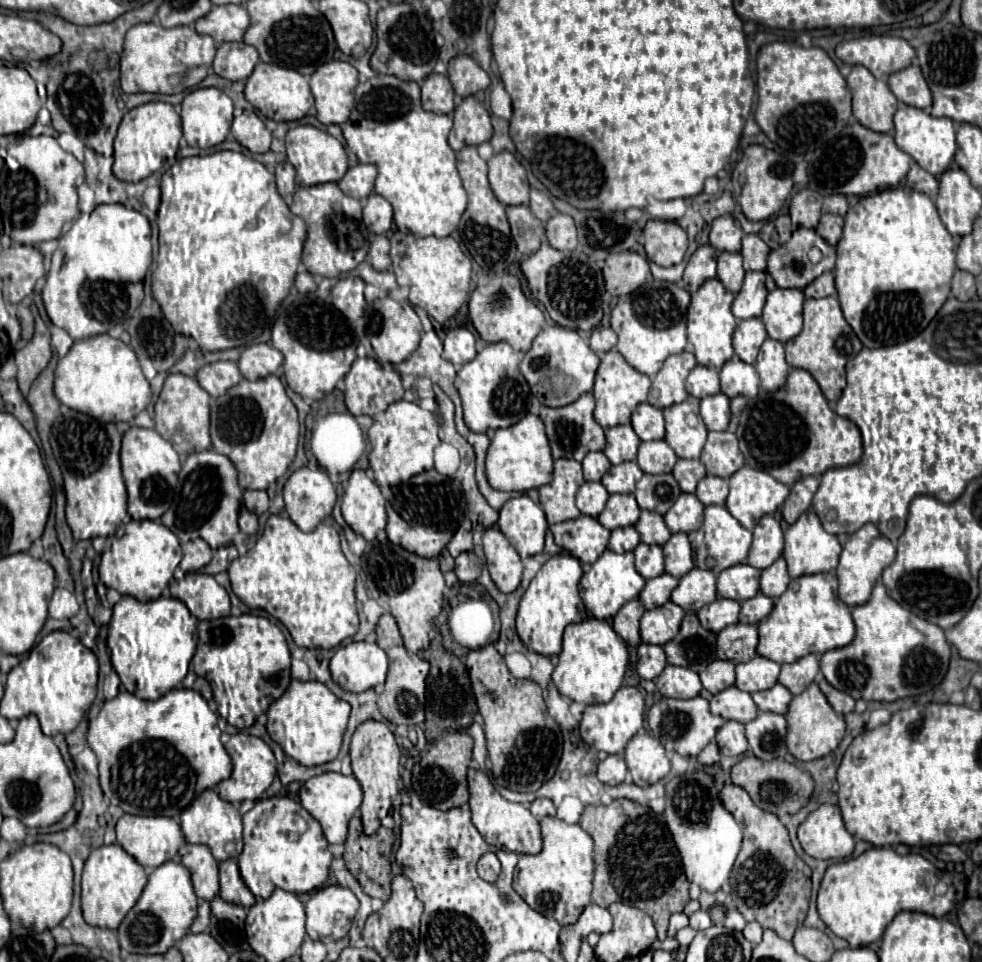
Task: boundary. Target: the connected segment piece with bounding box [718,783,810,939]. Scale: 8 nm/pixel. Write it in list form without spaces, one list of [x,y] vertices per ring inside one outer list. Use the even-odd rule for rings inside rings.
[[[734,783],[724,785],[718,791],[718,797],[724,809],[728,809],[744,827],[744,853],[738,855],[730,875],[736,909],[746,921],[758,921],[764,929],[772,929],[780,937],[790,939],[808,911],[810,867],[792,849],[788,829],[780,819],[774,813],[766,813],[756,807],[742,787]]]

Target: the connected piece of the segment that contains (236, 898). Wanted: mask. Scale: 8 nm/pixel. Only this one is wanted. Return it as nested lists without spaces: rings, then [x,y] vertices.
[[[226,859],[220,865],[220,897],[228,903],[242,905],[244,909],[250,909],[254,905],[254,895],[244,885],[236,859]]]

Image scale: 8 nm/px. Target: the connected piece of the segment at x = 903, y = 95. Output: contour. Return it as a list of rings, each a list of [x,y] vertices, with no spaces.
[[[910,65],[898,73],[892,73],[888,77],[888,87],[896,95],[898,101],[918,107],[918,109],[928,109],[932,105],[932,95],[930,89],[922,77],[922,71],[918,65]]]

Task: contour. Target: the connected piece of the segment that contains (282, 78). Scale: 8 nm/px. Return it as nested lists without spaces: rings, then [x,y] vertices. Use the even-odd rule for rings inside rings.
[[[262,61],[254,67],[252,75],[246,79],[244,95],[264,117],[274,121],[298,121],[314,105],[314,97],[310,93],[310,87],[304,75],[296,73],[294,69],[286,69],[286,67],[278,67]]]

